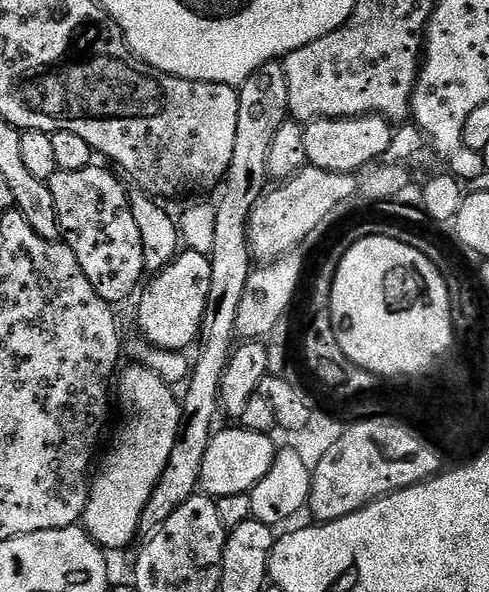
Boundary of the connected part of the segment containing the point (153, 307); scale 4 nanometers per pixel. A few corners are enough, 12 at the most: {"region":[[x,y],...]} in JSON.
{"region":[[181,251],[136,309],[149,346],[184,351],[204,327],[212,259]]}

